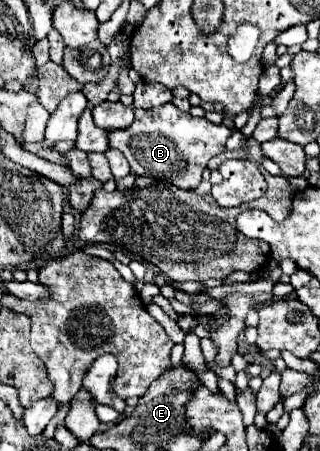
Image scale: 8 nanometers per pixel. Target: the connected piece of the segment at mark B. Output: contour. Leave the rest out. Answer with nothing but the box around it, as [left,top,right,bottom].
[108,102,230,190]

